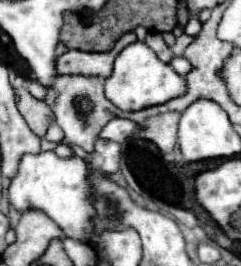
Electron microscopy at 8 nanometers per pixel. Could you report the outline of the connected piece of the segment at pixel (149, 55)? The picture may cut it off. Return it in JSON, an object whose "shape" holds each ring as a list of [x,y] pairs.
{"shape":[[[133,42],[127,48],[123,48],[115,60],[113,74],[105,80],[107,98],[125,112],[135,112],[135,110],[143,110],[149,106],[165,104],[173,98],[183,96],[185,92],[187,92],[185,78],[179,76],[171,68],[171,64],[161,62],[157,54],[145,42]]]}

